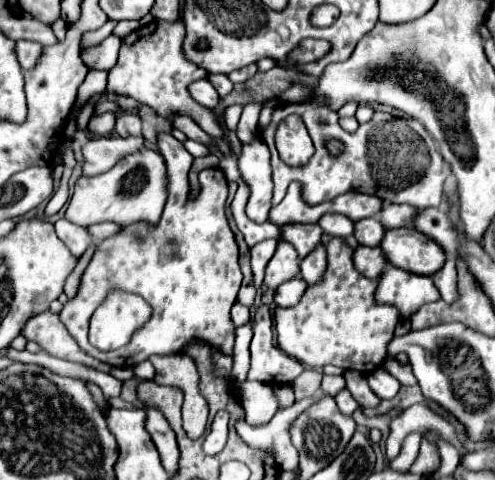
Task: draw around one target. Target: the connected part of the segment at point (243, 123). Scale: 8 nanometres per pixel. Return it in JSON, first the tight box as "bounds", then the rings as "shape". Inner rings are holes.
{"bounds":[237,104,263,142],"shape":[[[247,104],[247,108],[243,108],[241,120],[237,124],[237,138],[241,142],[251,142],[255,138],[261,108],[263,108],[263,104]]]}

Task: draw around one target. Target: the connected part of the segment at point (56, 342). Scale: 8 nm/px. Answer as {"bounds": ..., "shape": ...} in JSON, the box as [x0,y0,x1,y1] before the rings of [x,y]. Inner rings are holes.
{"bounds":[21,312,109,372],"shape":[[[41,312],[37,316],[31,316],[31,320],[27,320],[27,324],[23,326],[21,332],[23,338],[37,342],[47,354],[55,356],[55,358],[63,358],[63,360],[71,360],[71,362],[79,362],[85,366],[91,366],[95,370],[101,372],[109,372],[109,364],[99,362],[91,356],[87,356],[77,342],[69,336],[69,332],[65,330],[65,326],[61,324],[57,314],[49,314],[49,312]]]}

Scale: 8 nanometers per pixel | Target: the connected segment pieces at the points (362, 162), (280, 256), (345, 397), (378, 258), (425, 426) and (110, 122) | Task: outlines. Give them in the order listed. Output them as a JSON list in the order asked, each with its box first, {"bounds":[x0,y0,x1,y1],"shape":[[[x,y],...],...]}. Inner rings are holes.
[{"bounds":[259,104,449,208],"shape":[[[279,104],[273,110],[269,126],[259,130],[261,140],[267,144],[271,152],[271,170],[273,170],[273,198],[271,204],[279,204],[287,184],[297,180],[303,184],[303,200],[307,204],[327,202],[339,194],[349,190],[365,192],[371,196],[379,196],[387,202],[407,202],[413,208],[435,208],[443,198],[443,182],[449,176],[449,166],[437,152],[431,134],[419,124],[415,118],[397,118],[385,112],[375,112],[367,124],[361,124],[353,134],[345,132],[337,122],[337,112],[331,112],[327,104]],[[289,114],[299,114],[309,130],[309,136],[315,144],[315,154],[303,166],[287,166],[281,162],[279,154],[273,154],[273,132],[277,124]],[[327,140],[339,140],[343,144],[343,152],[333,156],[327,150]]]},{"bounds":[265,242,299,288],"shape":[[[279,242],[275,256],[269,260],[265,270],[265,286],[277,288],[279,284],[299,276],[299,256],[295,248],[287,242]]]},{"bounds":[335,390,359,414],"shape":[[[347,390],[339,392],[339,394],[335,396],[335,402],[337,402],[337,406],[339,406],[339,410],[341,410],[343,414],[353,414],[353,412],[359,408],[359,404],[353,400],[353,396],[351,396]]]},{"bounds":[353,246,387,278],"shape":[[[357,246],[353,250],[353,264],[355,268],[367,276],[367,278],[379,278],[383,268],[387,266],[385,256],[381,254],[379,248],[367,248],[367,246]]]},{"bounds":[383,404,463,460],"shape":[[[415,404],[407,410],[403,410],[399,416],[395,416],[389,424],[389,436],[383,440],[385,442],[385,454],[389,460],[393,460],[399,454],[401,442],[409,432],[423,432],[423,430],[433,430],[437,432],[443,440],[451,442],[455,448],[463,450],[461,442],[455,438],[455,428],[445,420],[443,416],[435,414],[429,406],[425,404]]]},{"bounds":[89,112,115,134],"shape":[[[103,112],[103,114],[93,114],[89,120],[91,132],[97,134],[109,134],[115,126],[115,112]]]}]

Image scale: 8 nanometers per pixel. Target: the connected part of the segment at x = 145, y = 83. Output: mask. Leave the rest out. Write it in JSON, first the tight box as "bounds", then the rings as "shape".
{"bounds":[107,20,223,136],"shape":[[[181,20],[169,24],[169,22],[151,22],[131,34],[127,34],[121,42],[121,50],[119,50],[119,60],[117,64],[109,70],[109,82],[107,82],[107,90],[111,94],[125,94],[135,98],[141,104],[147,104],[151,108],[157,110],[157,114],[169,118],[173,112],[179,114],[187,114],[191,116],[207,134],[211,136],[223,136],[221,132],[221,122],[219,118],[209,110],[203,108],[201,104],[197,104],[189,92],[187,86],[193,80],[205,78],[207,70],[195,66],[193,62],[189,62],[183,52],[181,52],[181,42],[185,36],[185,28],[181,24]]]}

